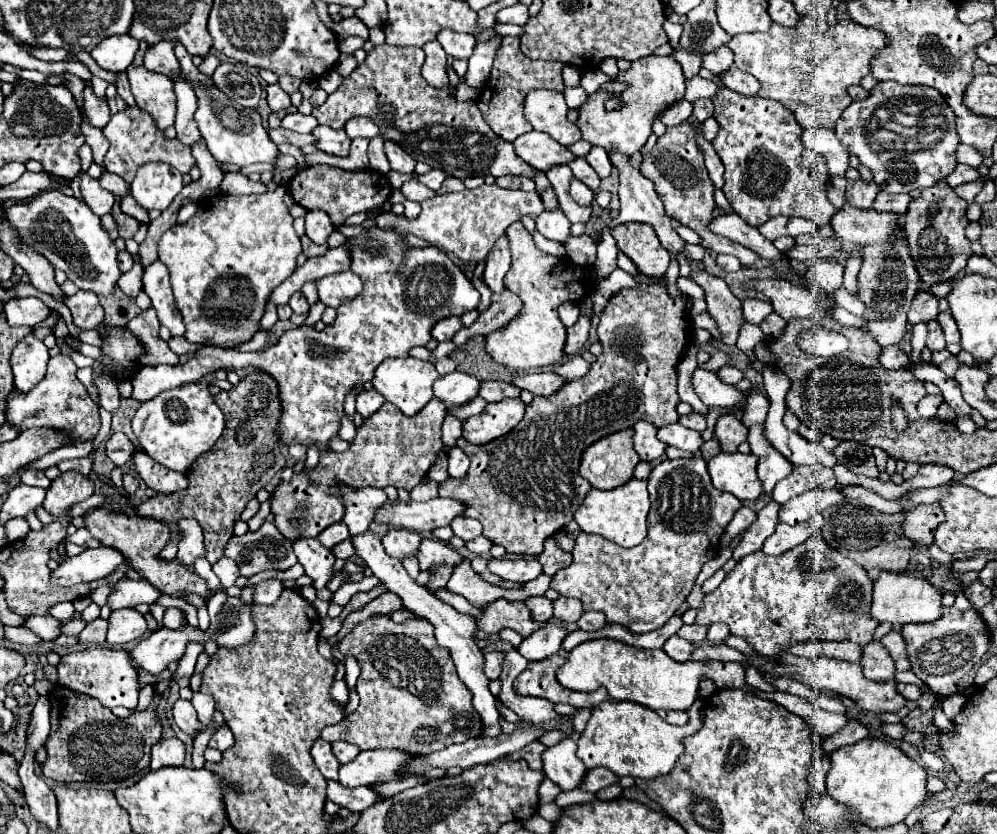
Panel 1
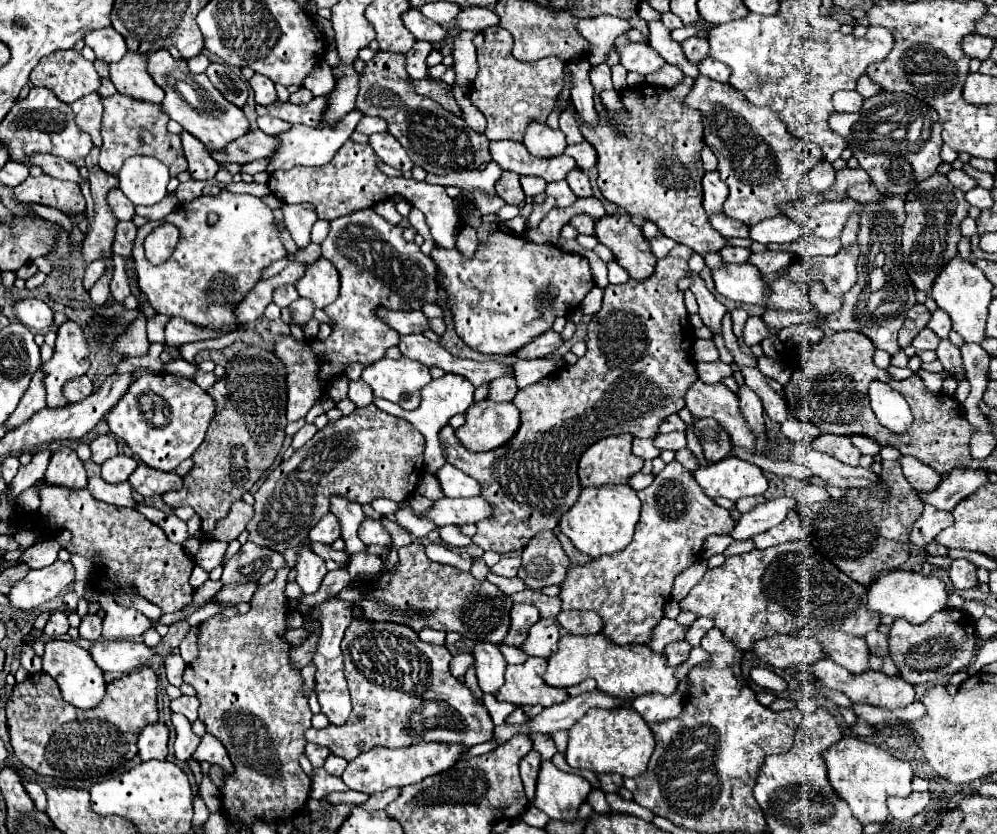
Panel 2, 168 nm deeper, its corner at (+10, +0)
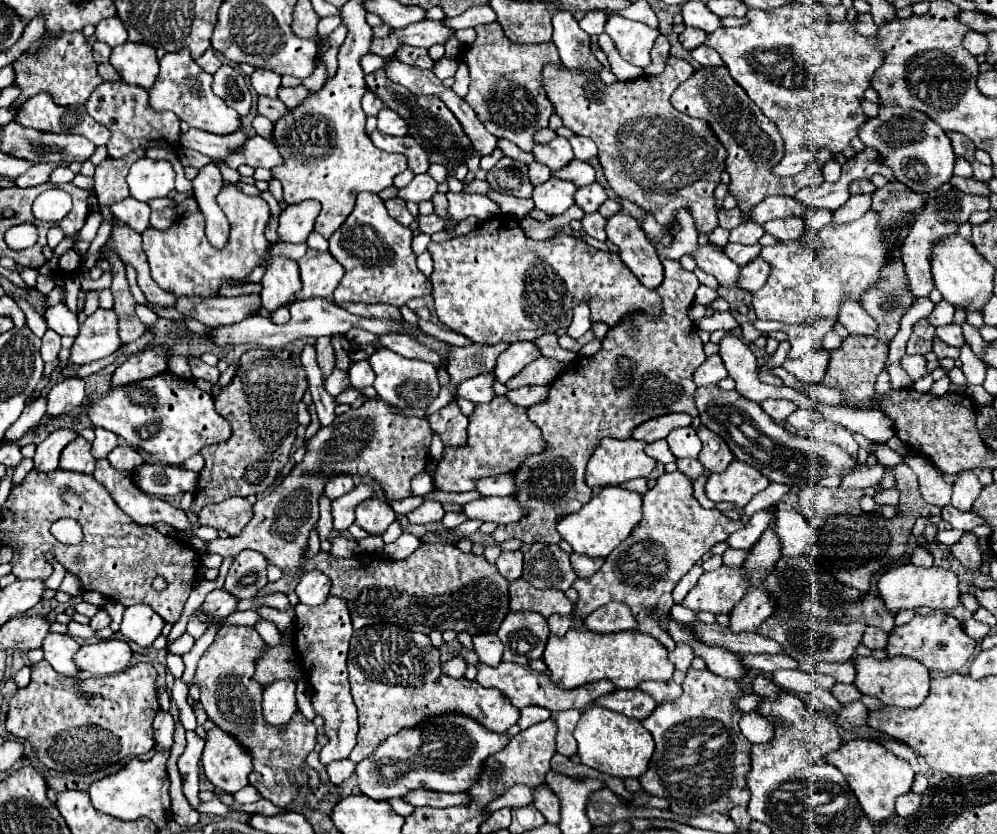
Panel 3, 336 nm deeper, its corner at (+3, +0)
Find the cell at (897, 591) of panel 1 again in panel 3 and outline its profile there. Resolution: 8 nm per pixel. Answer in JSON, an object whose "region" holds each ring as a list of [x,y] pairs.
{"region":[[[904,564],[898,568],[888,570],[878,580],[878,594],[884,600],[886,608],[890,612],[900,610],[916,610],[922,606],[928,606],[932,610],[954,610],[958,606],[960,590],[958,590],[958,576],[952,570],[944,568],[918,568],[914,564]]]}

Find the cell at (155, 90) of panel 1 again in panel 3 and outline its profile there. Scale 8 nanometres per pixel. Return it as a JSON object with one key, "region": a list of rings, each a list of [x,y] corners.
{"region":[[[126,42],[118,48],[112,48],[110,64],[118,70],[126,84],[134,84],[144,90],[150,90],[158,76],[156,50],[148,44]]]}

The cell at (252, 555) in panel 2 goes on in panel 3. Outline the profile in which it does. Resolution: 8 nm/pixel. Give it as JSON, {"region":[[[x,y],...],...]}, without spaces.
{"region":[[[244,550],[234,558],[224,588],[230,594],[240,596],[240,600],[252,598],[254,592],[266,584],[266,568],[268,560],[260,552]]]}

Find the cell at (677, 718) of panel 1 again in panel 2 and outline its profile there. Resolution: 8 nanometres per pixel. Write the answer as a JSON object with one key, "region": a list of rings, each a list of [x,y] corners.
{"region":[[[677,690],[671,696],[661,696],[659,692],[637,696],[631,706],[643,716],[645,722],[657,722],[657,720],[669,720],[675,718],[683,710],[683,692]]]}

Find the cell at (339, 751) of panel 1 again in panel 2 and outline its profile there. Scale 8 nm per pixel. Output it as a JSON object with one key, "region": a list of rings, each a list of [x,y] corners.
{"region":[[[331,754],[331,756],[327,758],[327,762],[325,762],[325,770],[327,770],[329,774],[333,774],[333,776],[341,776],[345,768],[347,768],[347,760],[345,760],[345,758],[339,758],[339,756],[335,756],[335,754]]]}

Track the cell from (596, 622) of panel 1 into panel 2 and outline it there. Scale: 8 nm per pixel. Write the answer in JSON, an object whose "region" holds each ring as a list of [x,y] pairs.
{"region":[[[561,610],[557,622],[571,634],[597,634],[603,630],[603,620],[597,612],[579,612],[579,610]]]}

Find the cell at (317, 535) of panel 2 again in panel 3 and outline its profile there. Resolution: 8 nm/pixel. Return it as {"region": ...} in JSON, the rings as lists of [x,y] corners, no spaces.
{"region":[[[362,490],[350,492],[350,496],[342,496],[342,500],[332,502],[332,518],[334,518],[334,530],[338,534],[346,532],[350,524],[354,524],[354,508],[364,500]]]}

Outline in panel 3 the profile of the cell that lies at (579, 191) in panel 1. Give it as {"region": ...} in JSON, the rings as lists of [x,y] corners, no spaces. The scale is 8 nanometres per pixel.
{"region":[[[550,178],[546,184],[540,184],[532,192],[532,200],[538,210],[546,214],[564,214],[574,204],[576,186],[570,182],[562,182],[558,178]]]}

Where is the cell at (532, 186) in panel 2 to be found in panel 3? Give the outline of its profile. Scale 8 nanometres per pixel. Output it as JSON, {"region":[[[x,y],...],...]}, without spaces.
{"region":[[[532,162],[528,166],[528,178],[532,182],[532,186],[538,186],[538,184],[544,184],[548,178],[550,178],[550,168],[546,168],[544,164],[538,164],[538,162]]]}

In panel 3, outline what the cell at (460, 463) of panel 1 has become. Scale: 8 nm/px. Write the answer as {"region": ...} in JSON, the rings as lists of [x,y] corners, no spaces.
{"region":[[[508,474],[476,480],[476,490],[482,496],[510,496],[514,492],[514,480]]]}

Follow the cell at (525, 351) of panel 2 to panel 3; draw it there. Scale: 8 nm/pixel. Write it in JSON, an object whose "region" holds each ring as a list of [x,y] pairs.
{"region":[[[528,340],[526,342],[514,342],[498,356],[494,374],[500,382],[506,382],[512,376],[516,376],[524,366],[528,366],[530,362],[534,362],[540,356],[542,356],[542,352],[534,342],[528,342]]]}

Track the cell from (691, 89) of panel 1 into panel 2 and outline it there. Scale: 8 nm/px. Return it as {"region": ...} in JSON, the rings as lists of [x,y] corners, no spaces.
{"region":[[[665,64],[663,68],[659,68],[659,72],[653,72],[645,80],[653,86],[659,86],[659,88],[673,88],[683,80],[683,72],[677,66]]]}

